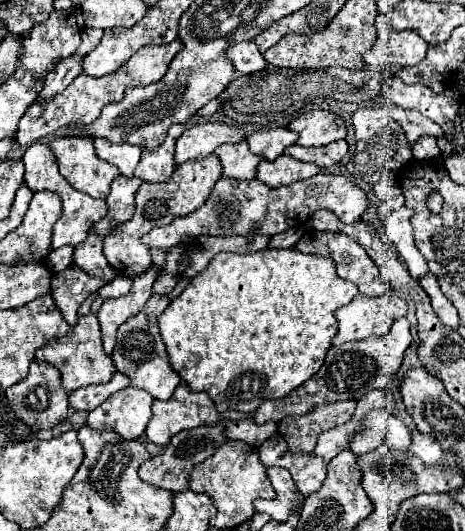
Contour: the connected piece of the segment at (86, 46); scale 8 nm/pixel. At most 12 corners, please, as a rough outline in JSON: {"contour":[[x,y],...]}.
{"contour":[[82,30],[82,44],[74,54],[90,54],[102,30]]}

